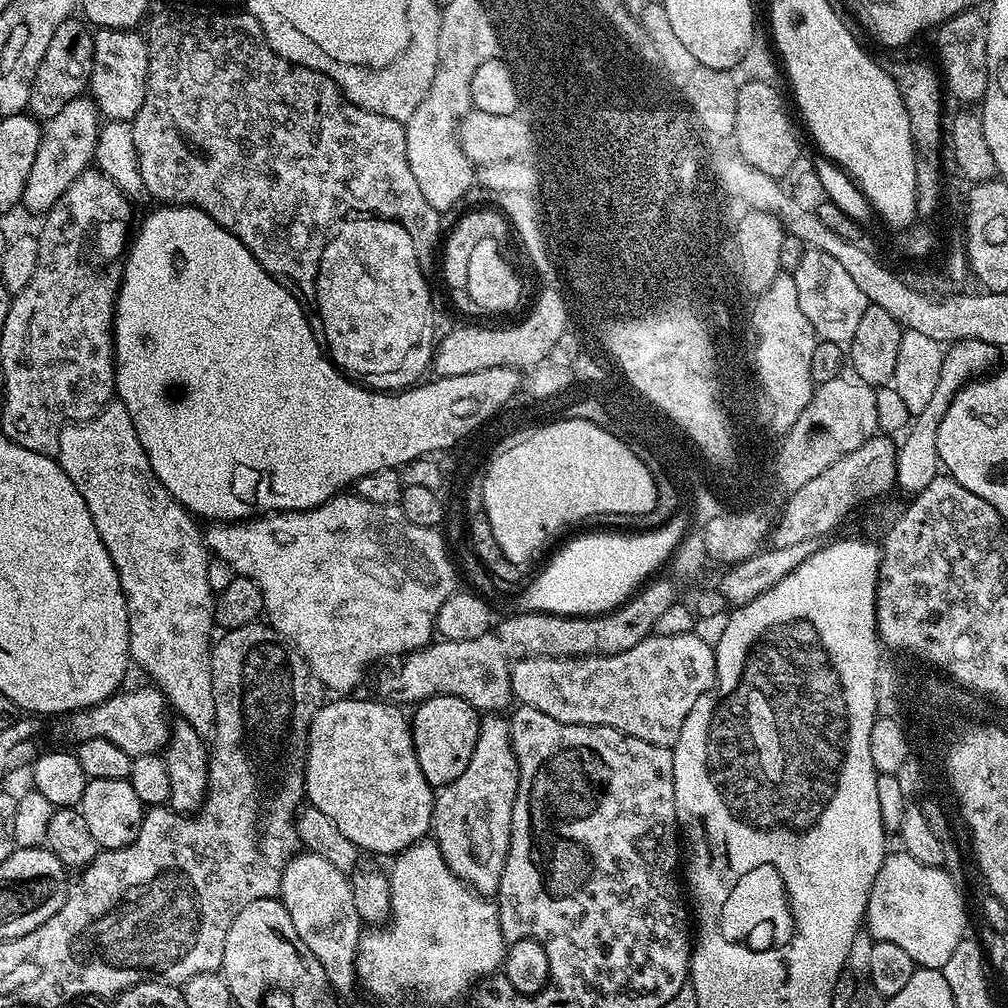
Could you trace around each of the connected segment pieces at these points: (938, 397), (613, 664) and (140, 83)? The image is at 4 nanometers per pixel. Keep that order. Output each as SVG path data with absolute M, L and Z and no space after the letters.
M957 340L945 351L942 374L938 378L938 386L934 386L934 394L930 398L930 403L926 406L924 412L919 413L911 421L906 432L908 437L902 442L899 441L898 444L896 484L899 487L904 487L908 494L921 492L938 475L941 463L936 445L936 431L942 422L942 414L946 414L954 394L960 388L963 388L967 381L973 379L977 374L987 373L997 367L996 356L998 356L997 348L993 344L987 344L981 340Z
M693 635L648 636L638 646L609 656L527 656L512 666L512 695L520 704L542 710L563 724L593 724L642 738L642 742L672 748L698 698L716 686L714 648Z
M96 28L90 94L108 120L133 121L142 110L148 81L148 41L131 28Z

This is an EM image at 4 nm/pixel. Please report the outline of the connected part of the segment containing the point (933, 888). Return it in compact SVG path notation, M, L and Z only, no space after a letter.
M897 850L897 852L889 851L885 855L882 866L872 883L870 898L862 920L873 940L884 946L889 944L902 946L902 950L910 954L912 963L921 968L942 970L946 962L950 962L950 954L954 954L958 942L965 939L964 923L967 922L968 916L964 913L964 900L960 897L960 888L952 881L948 870L943 867L923 865L910 853Z

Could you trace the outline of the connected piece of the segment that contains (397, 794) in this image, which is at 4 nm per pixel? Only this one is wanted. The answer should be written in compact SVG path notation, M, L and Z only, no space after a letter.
M336 698L336 700L331 704L331 702L325 702L320 705L320 709L314 714L312 719L312 724L308 727L308 747L304 754L304 795L306 797L307 803L311 807L322 810L322 814L326 814L326 818L330 818L334 822L334 826L338 826L338 830L342 830L342 834L346 834L346 838L350 838L350 842L356 844L357 849L363 850L364 848L368 852L381 852L382 855L391 857L393 854L399 854L404 851L404 849L409 848L412 844L419 844L421 840L425 839L429 835L430 829L432 827L432 806L434 803L434 789L431 784L426 782L426 778L422 774L422 770L418 766L418 758L414 754L414 742L412 741L412 729L410 727L410 720L407 715L403 716L401 709L397 705L391 702L381 702L379 699L371 698L372 700L352 700L356 698Z

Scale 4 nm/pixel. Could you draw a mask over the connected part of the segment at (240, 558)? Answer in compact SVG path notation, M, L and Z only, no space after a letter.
M337 494L317 508L305 512L277 512L265 514L251 520L239 522L212 522L203 529L202 535L205 545L212 556L222 558L222 562L230 562L236 575L250 578L262 590L264 616L267 623L287 643L299 652L300 657L310 666L312 673L319 678L320 683L332 694L352 694L356 687L364 680L364 671L368 667L379 665L389 658L399 658L405 652L416 652L420 648L433 643L436 632L436 615L442 605L457 591L456 568L448 557L448 548L444 545L441 533L434 528L414 526L406 514L402 514L399 504L378 506L378 502L366 502L355 494Z

